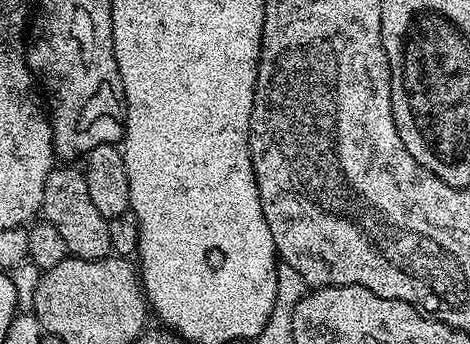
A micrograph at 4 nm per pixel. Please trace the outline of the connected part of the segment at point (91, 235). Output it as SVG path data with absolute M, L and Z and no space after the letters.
M54 167L51 175L47 175L40 216L47 223L51 223L51 227L55 227L59 235L63 235L63 243L67 243L72 256L98 261L111 253L109 222L106 217L99 215L91 195L87 192L84 172L80 168L73 168L77 167Z

